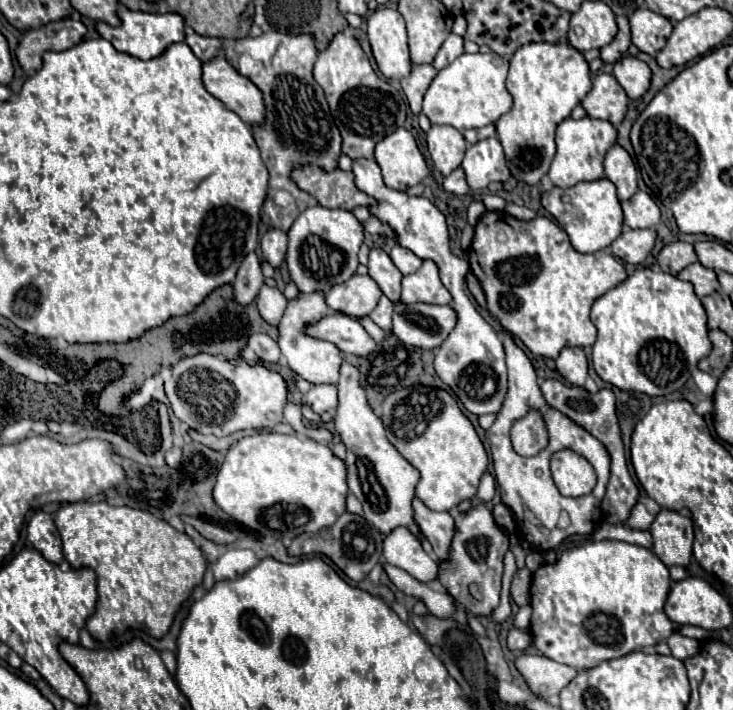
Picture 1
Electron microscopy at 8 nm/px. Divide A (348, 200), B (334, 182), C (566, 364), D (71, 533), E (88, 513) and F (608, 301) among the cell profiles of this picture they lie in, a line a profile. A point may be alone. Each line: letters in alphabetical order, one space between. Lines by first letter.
A B
C
D E
F

